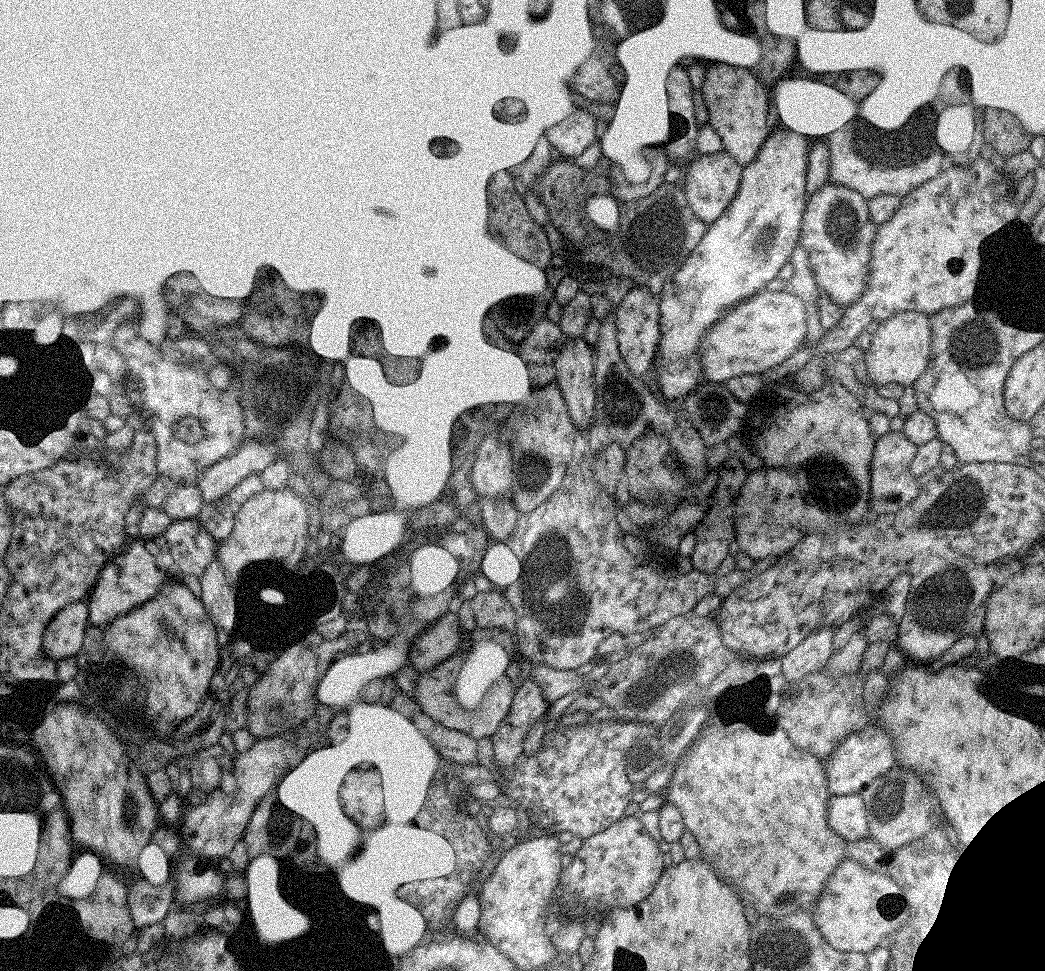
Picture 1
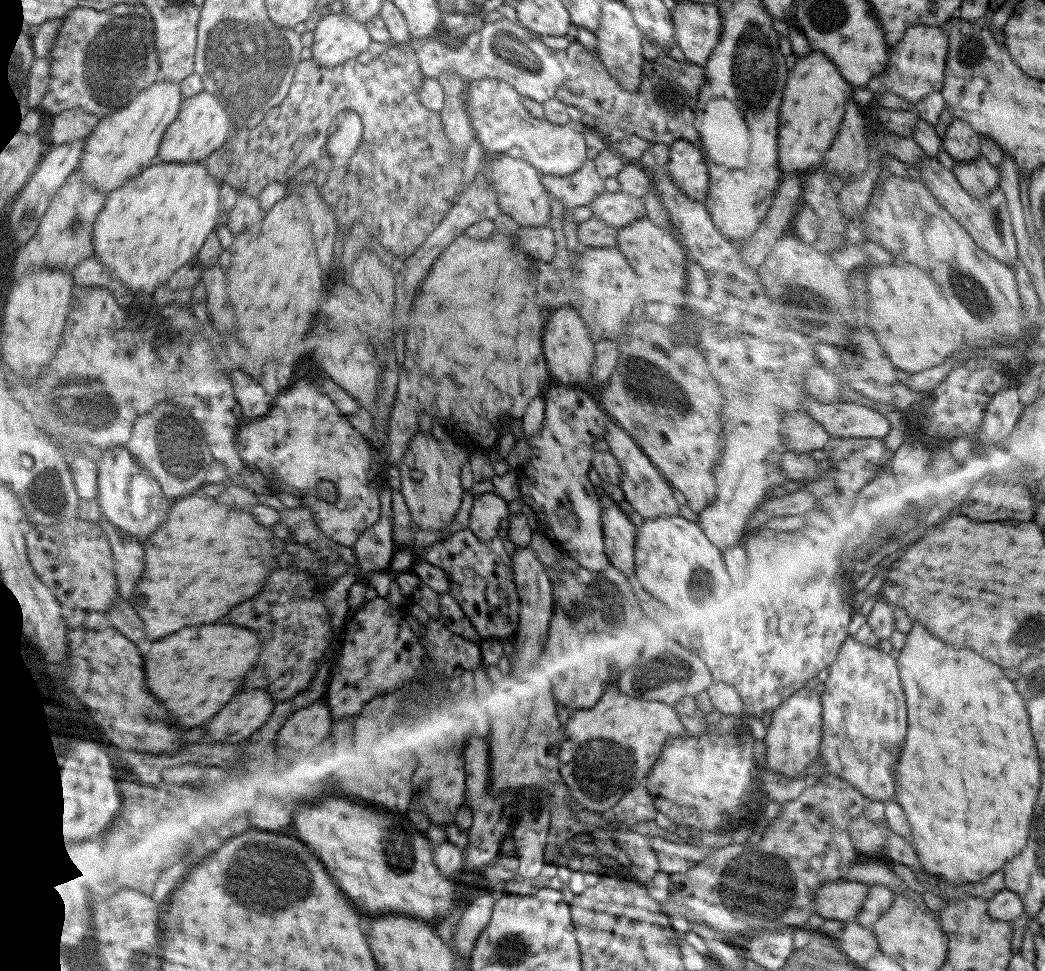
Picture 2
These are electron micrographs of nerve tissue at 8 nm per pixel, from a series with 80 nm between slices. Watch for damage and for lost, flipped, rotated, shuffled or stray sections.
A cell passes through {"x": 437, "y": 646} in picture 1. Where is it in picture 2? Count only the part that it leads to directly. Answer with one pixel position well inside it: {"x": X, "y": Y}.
{"x": 619, "y": 529}

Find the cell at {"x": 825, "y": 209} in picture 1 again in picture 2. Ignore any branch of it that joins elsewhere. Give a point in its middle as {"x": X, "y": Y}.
{"x": 836, "y": 17}

